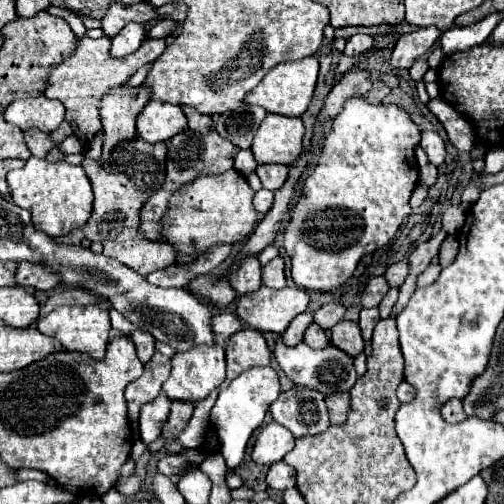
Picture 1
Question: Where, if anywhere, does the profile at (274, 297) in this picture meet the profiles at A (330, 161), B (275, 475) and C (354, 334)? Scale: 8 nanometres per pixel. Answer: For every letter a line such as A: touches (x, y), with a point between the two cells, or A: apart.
A: touches (302, 288)
B: apart
C: apart

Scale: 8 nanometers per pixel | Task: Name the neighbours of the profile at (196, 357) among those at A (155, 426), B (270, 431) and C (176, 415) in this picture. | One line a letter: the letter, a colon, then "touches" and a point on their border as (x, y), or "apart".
A: touches (166, 395)
B: apart
C: touches (183, 400)

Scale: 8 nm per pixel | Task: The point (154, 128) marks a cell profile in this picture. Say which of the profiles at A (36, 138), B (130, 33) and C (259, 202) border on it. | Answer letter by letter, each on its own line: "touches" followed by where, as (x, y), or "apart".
A: apart
B: apart
C: apart

